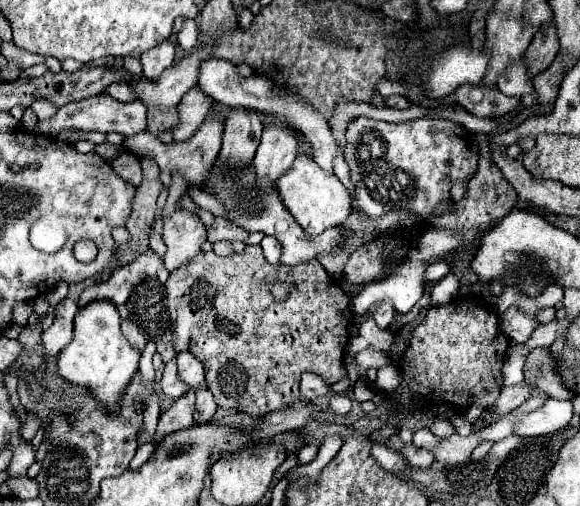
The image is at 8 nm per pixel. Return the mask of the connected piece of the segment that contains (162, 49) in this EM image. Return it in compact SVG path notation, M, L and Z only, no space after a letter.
M170 40L160 42L152 50L144 52L140 56L140 62L142 62L146 78L158 78L168 66L174 64L174 44Z

